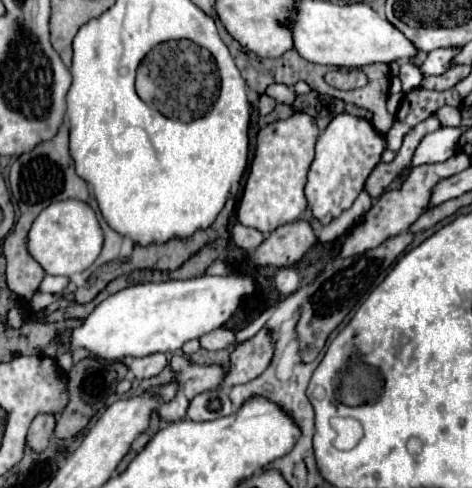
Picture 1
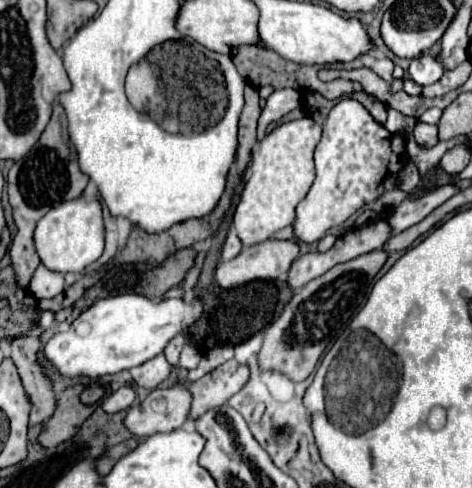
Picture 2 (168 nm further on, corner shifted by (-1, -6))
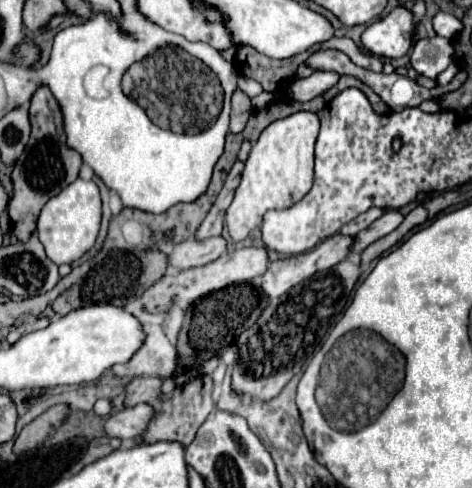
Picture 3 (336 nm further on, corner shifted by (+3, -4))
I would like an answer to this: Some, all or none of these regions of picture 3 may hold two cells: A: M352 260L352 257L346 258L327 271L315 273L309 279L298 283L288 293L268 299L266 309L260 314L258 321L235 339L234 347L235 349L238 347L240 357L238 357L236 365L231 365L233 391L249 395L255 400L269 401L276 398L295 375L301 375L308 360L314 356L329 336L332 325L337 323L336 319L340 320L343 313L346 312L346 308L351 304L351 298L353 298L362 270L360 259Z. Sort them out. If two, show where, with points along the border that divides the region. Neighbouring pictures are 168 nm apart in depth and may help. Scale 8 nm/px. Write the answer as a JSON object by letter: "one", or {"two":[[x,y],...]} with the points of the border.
{"A":"one"}

